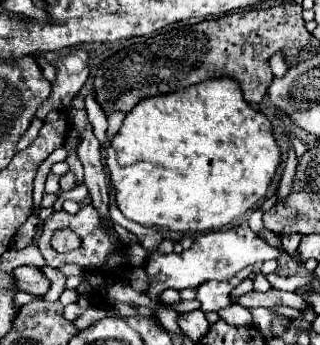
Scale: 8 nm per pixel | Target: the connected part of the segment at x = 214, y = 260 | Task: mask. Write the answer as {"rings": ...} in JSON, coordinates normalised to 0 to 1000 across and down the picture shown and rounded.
{"rings":[[[756,641],[750,652],[725,658],[725,664],[700,664],[700,670],[663,670],[663,675],[631,675],[588,728],[569,733],[525,733],[525,739],[469,739],[456,757],[456,791],[463,791],[469,829],[453,852],[484,872],[497,872],[503,849],[538,835],[556,843],[569,838],[613,838],[644,814],[713,814],[719,803],[731,803],[750,780],[775,774],[775,768],[800,768],[800,762],[825,762],[825,757],[869,757],[875,751],[875,728],[831,710],[781,658],[775,641]]]}

